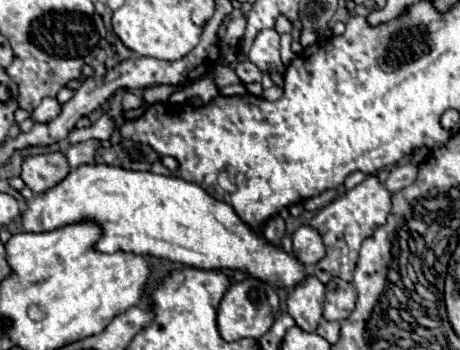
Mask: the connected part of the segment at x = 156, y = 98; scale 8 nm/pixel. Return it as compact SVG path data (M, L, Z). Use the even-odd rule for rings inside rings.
M151 86L151 88L143 90L143 98L145 98L145 102L147 102L147 104L167 102L169 94L173 94L175 90L179 90L179 88L175 88L175 86Z

